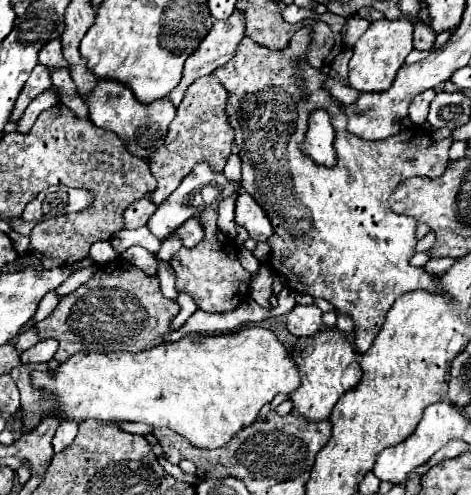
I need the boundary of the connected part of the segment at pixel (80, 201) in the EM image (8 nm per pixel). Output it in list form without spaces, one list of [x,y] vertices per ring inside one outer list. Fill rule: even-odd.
[[[66,189],[66,191],[68,191],[68,211],[84,211],[94,201],[94,193],[88,189]]]

